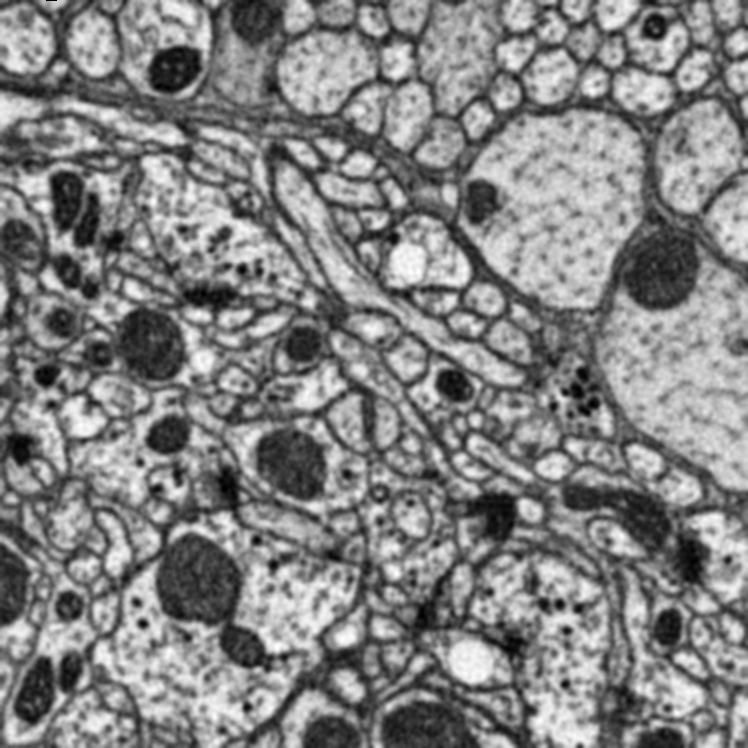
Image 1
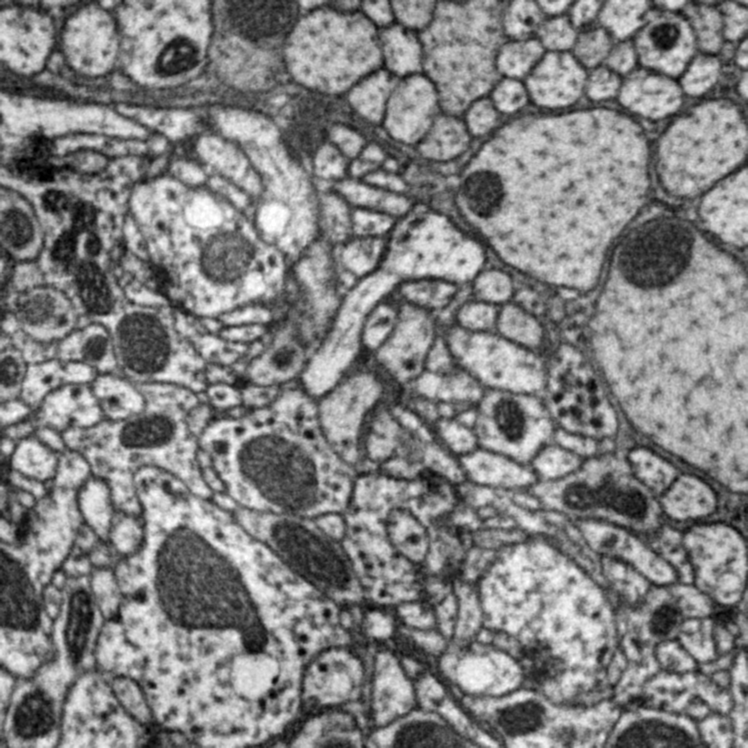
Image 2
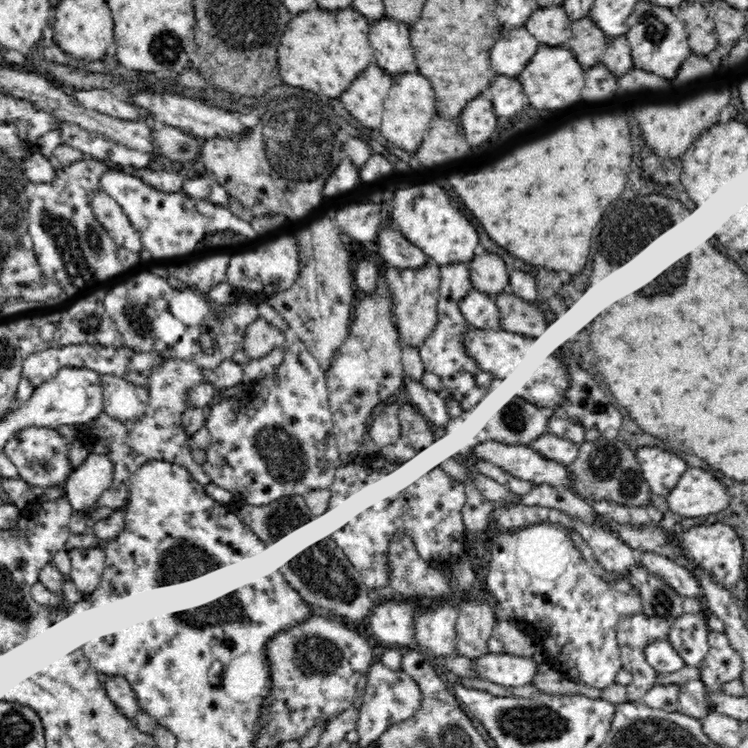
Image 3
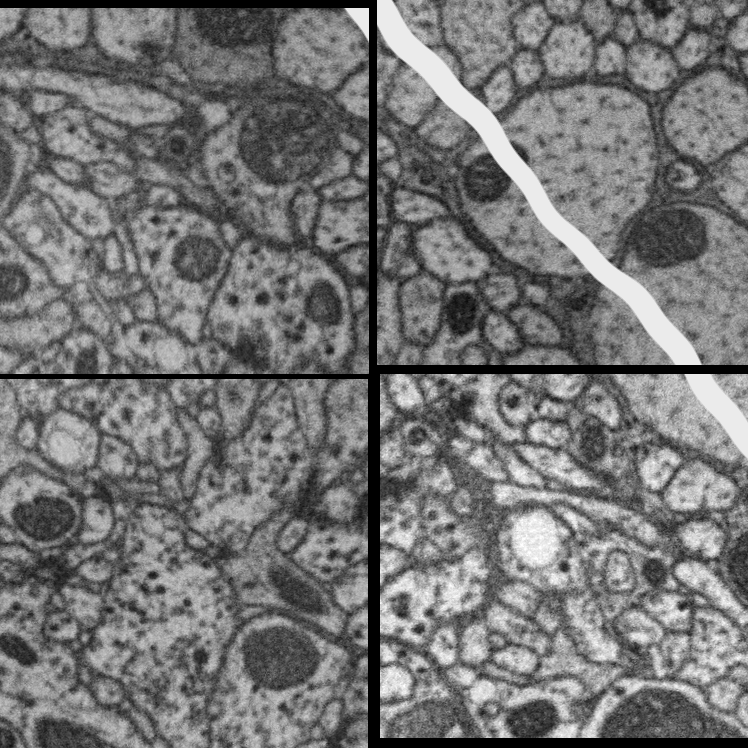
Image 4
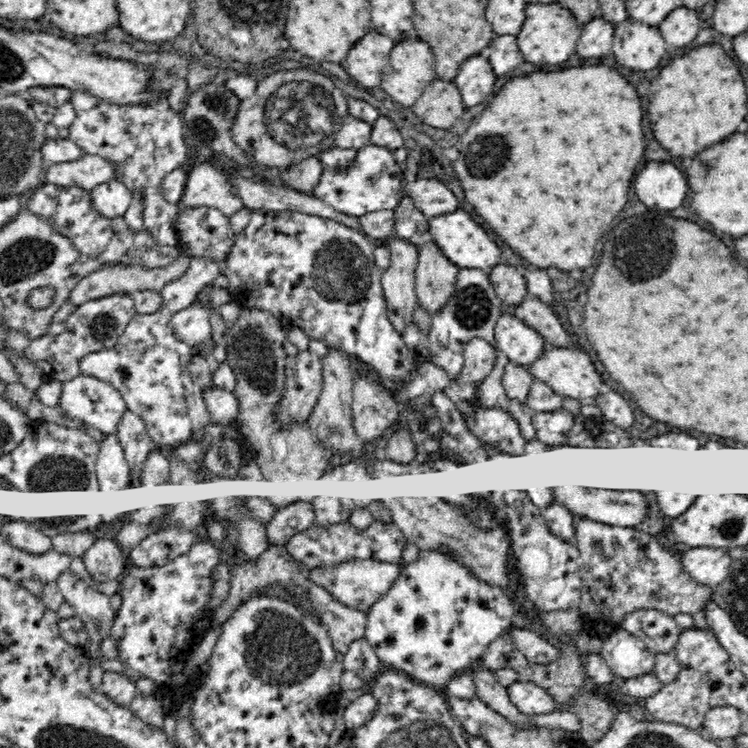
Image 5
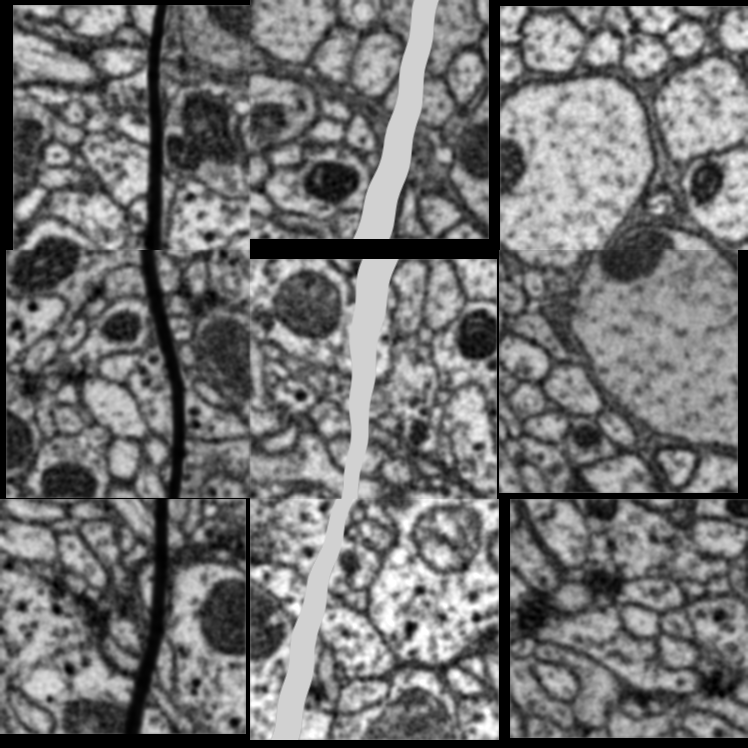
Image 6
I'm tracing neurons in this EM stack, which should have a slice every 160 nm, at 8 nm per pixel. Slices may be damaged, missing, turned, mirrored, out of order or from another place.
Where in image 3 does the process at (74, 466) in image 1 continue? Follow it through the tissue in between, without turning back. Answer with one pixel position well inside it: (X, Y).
(159, 436)

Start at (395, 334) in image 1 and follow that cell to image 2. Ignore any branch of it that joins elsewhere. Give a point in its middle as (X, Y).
(380, 323)

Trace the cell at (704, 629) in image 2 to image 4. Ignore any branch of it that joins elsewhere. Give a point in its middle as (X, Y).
(673, 610)

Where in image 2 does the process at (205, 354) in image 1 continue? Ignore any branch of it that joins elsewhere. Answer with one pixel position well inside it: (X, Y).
(82, 215)

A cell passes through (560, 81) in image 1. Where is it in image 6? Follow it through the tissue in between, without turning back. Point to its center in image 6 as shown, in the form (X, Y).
(553, 43)

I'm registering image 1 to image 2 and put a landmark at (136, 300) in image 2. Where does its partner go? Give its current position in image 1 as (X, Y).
(137, 295)

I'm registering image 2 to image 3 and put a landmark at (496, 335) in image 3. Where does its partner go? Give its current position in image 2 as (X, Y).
(505, 344)

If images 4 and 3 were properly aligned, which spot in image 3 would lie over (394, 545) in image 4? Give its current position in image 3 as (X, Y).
(402, 551)

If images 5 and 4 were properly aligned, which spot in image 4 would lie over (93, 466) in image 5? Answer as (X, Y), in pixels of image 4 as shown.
(82, 504)

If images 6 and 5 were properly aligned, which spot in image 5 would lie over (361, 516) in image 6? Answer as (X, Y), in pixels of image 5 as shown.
(363, 531)

